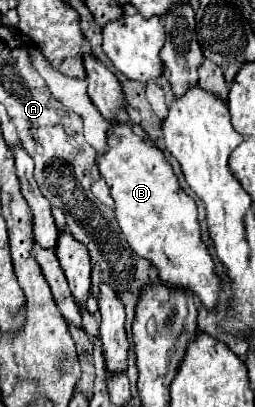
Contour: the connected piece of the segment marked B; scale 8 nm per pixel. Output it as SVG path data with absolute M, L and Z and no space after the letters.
M130 124L110 126L108 146L108 152L98 158L98 168L112 192L116 220L130 248L156 266L162 282L190 290L208 310L214 310L222 280L216 274L208 246L202 242L194 198L180 188L178 178L154 142L136 136Z

